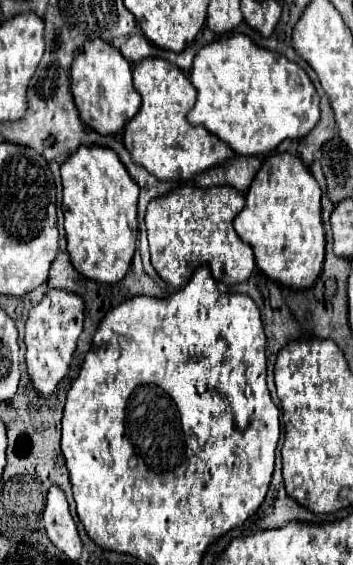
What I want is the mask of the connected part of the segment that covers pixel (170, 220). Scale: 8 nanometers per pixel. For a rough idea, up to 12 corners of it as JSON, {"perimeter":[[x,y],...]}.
{"perimeter":[[179,187],[149,203],[157,275],[199,265],[235,285],[255,269],[231,187]]}

